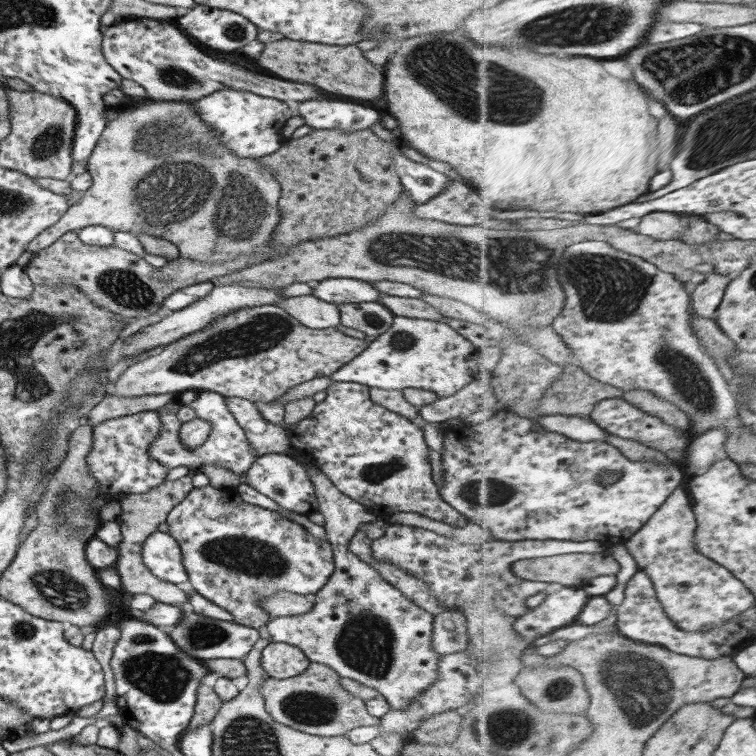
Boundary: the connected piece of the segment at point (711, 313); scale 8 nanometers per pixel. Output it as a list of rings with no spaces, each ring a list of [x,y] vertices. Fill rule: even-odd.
[[[716,272],[708,274],[706,279],[691,287],[692,305],[697,316],[701,318],[715,318],[715,312],[724,300],[728,284],[733,280],[732,276],[721,275]]]

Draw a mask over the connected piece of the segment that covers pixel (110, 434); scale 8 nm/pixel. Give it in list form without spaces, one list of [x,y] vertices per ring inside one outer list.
[[[156,410],[111,418],[92,426],[91,446],[151,446],[149,442],[155,440],[159,430],[161,430],[161,421]]]

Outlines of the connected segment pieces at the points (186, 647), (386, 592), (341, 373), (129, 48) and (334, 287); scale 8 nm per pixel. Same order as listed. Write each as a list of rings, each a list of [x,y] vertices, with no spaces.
[[[186,605],[181,608],[183,609],[181,619],[177,621],[177,625],[169,628],[167,636],[171,638],[171,642],[179,648],[180,652],[184,652],[189,658],[241,660],[245,658],[251,646],[259,639],[256,628],[203,616],[189,610]]]
[[[297,456],[299,464],[305,468],[317,496],[317,514],[323,518],[322,528],[326,540],[332,548],[334,567],[333,573],[325,581],[325,585],[315,593],[311,609],[303,614],[275,617],[266,622],[269,639],[273,642],[285,642],[291,646],[297,646],[307,657],[309,663],[319,663],[335,670],[339,677],[348,678],[379,692],[387,701],[391,709],[403,709],[411,703],[411,699],[417,693],[423,692],[433,684],[437,677],[437,661],[439,655],[431,649],[431,629],[433,629],[434,616],[425,612],[423,608],[415,606],[411,600],[407,600],[395,586],[385,582],[371,566],[363,560],[359,560],[355,554],[347,550],[347,543],[356,534],[361,523],[374,522],[375,515],[365,511],[363,505],[341,494],[331,481],[320,472],[319,469],[302,457]]]
[[[394,316],[388,330],[379,334],[365,350],[327,378],[331,382],[356,382],[382,390],[421,388],[433,392],[437,399],[446,398],[480,376],[476,366],[476,352],[471,343],[447,324]]]
[[[132,19],[121,23],[115,23],[102,29],[101,50],[105,62],[115,70],[121,78],[137,82],[146,92],[147,98],[152,101],[169,100],[171,102],[192,102],[219,90],[243,90],[257,96],[274,98],[281,102],[293,100],[303,102],[308,100],[323,100],[327,90],[321,90],[313,84],[279,79],[272,75],[261,75],[250,72],[240,65],[211,58],[207,52],[193,45],[193,41],[182,32],[173,22],[162,22],[151,19]]]
[[[328,279],[311,283],[312,293],[337,306],[346,303],[378,303],[381,294],[370,283],[354,279]]]

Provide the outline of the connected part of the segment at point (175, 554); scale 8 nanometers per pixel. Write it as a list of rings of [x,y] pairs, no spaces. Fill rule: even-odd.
[[[166,533],[157,534],[143,542],[141,562],[159,580],[181,584],[187,582],[187,572],[181,564],[181,550]]]

